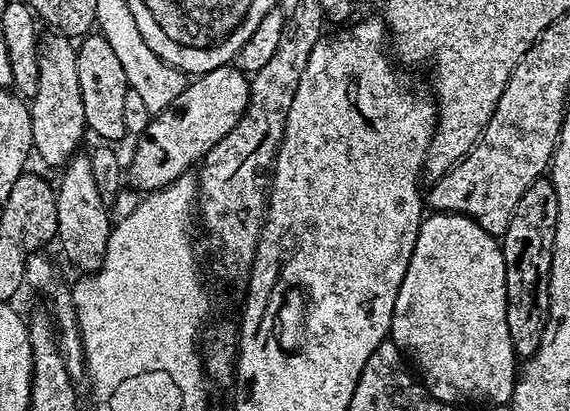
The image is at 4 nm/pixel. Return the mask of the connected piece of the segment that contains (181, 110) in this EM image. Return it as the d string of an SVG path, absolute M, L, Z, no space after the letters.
M227 64L195 77L173 106L151 117L144 136L137 139L138 147L130 158L130 166L128 162L129 185L131 182L141 192L162 190L181 174L197 167L207 152L236 128L249 99L250 78L237 65Z

